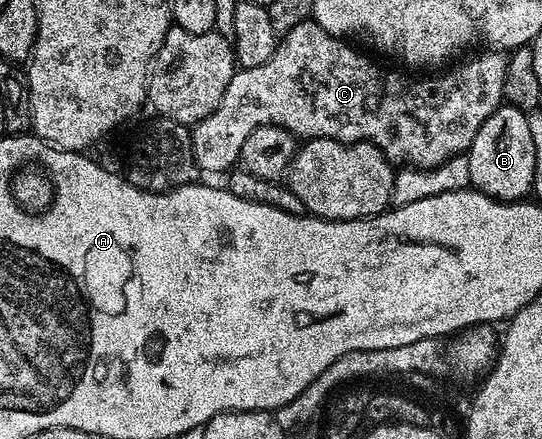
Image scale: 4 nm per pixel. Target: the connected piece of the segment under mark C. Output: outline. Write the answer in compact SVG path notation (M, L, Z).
M309 18L279 38L278 47L267 63L235 70L228 89L224 89L224 97L220 97L220 105L208 117L193 124L190 140L199 172L211 171L214 175L229 172L241 160L245 139L260 125L283 127L302 141L335 139L341 143L375 143L395 165L435 167L469 152L476 133L480 133L480 125L492 117L496 108L503 106L507 56L501 50L490 49L485 52L487 55L478 55L467 63L459 62L454 65L459 67L451 66L445 73L435 74L438 75L435 79L409 79L385 71L354 47L357 46L353 42L338 39Z

